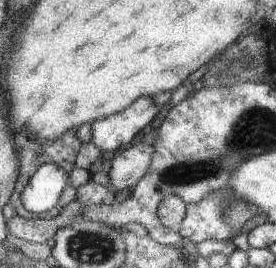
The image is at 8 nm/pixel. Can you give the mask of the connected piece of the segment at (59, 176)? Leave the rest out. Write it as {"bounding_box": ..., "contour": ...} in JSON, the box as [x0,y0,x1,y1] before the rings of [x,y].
{"bounding_box":[20,163,91,215],"contour":[[[45,163],[30,178],[26,188],[20,194],[20,201],[27,212],[32,215],[53,212],[68,186],[78,189],[91,181],[89,171],[74,168],[70,174],[58,164]]]}

